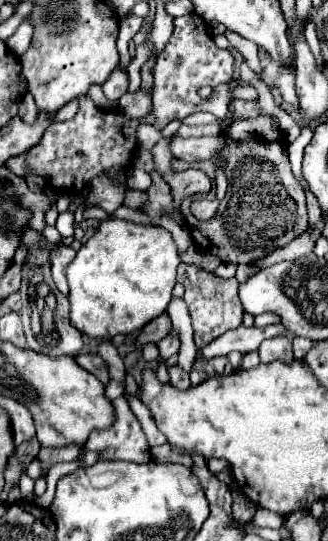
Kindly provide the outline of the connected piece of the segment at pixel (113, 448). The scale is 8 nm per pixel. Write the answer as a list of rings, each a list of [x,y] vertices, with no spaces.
[[[121,396],[113,400],[117,422],[107,430],[95,430],[85,450],[97,450],[99,460],[129,460],[129,462],[149,462],[151,460],[151,446],[131,412],[127,400]]]

